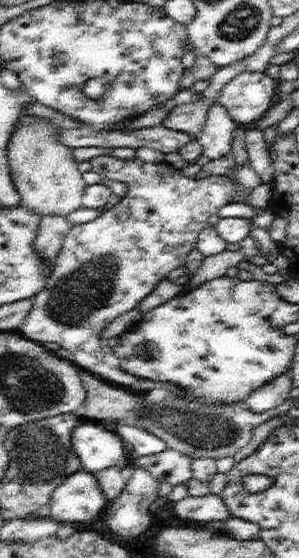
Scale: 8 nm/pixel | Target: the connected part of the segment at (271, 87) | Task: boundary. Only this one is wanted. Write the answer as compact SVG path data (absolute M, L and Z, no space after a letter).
M245 71L223 89L220 103L230 110L237 124L252 126L278 103L276 89L274 77Z

